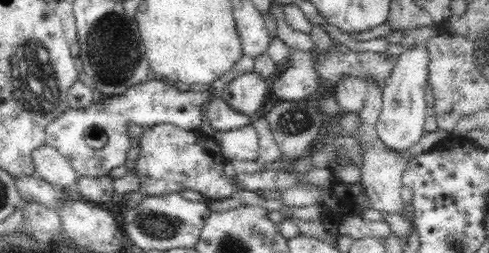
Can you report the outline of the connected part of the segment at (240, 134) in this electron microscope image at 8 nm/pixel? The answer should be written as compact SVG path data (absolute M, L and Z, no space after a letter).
M252 125L234 131L212 130L213 138L220 144L224 157L231 161L256 161L259 156L259 139Z

